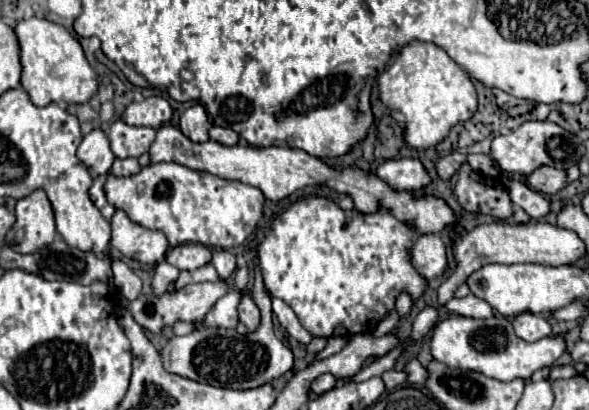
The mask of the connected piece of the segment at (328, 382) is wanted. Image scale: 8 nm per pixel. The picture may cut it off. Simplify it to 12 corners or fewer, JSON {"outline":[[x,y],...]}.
{"outline":[[322,374],[312,380],[310,390],[316,394],[332,390],[336,378]]}

